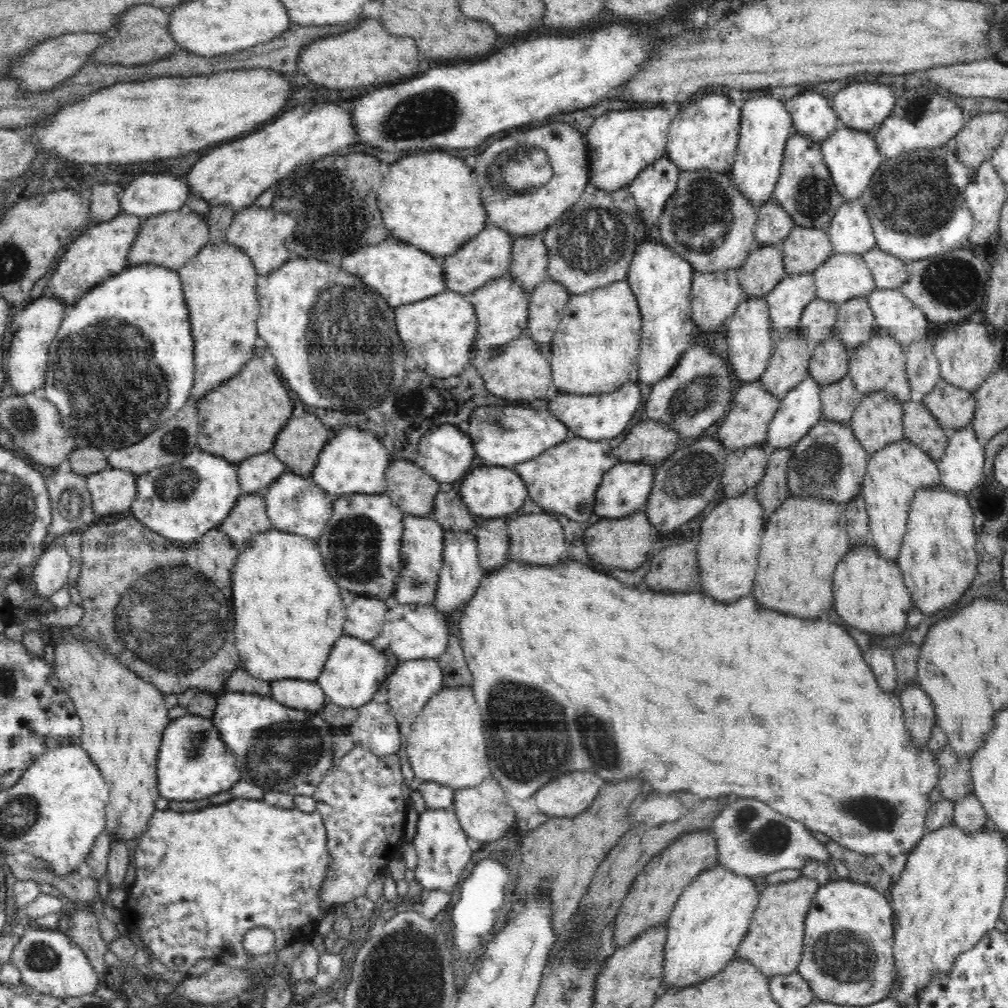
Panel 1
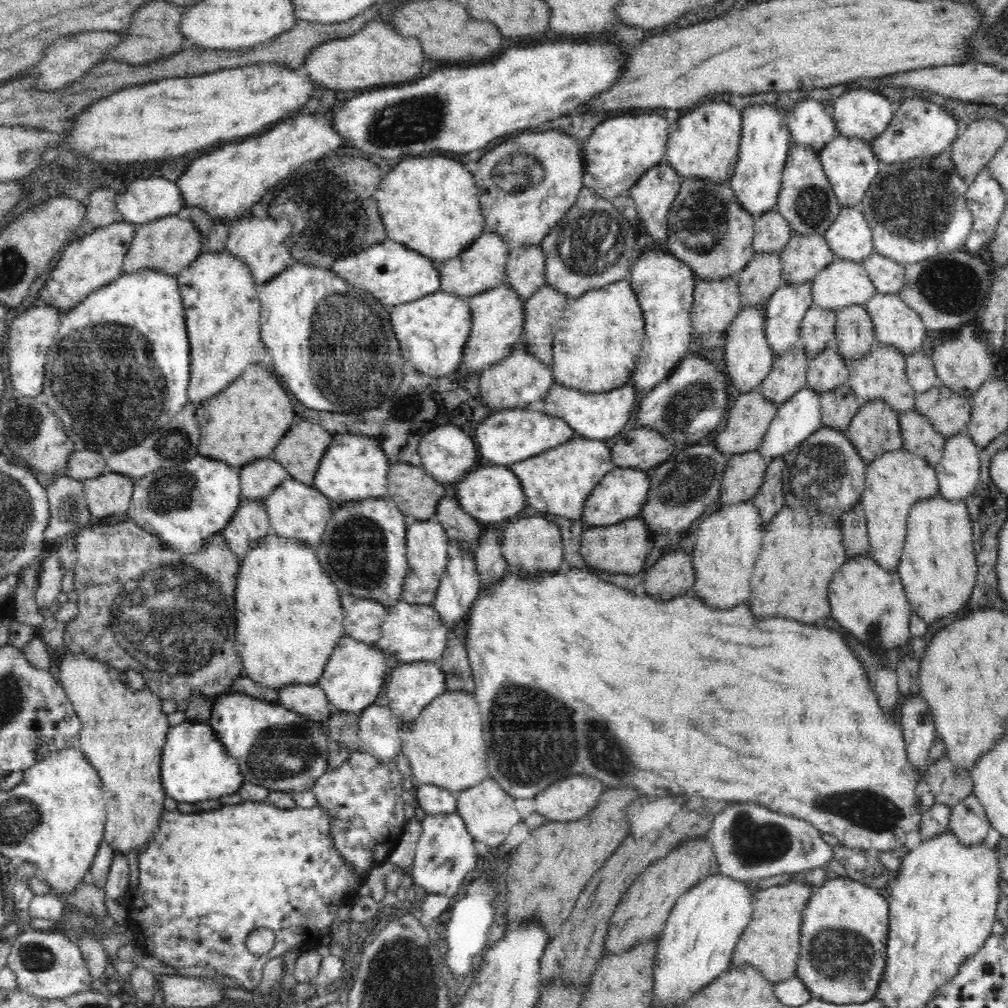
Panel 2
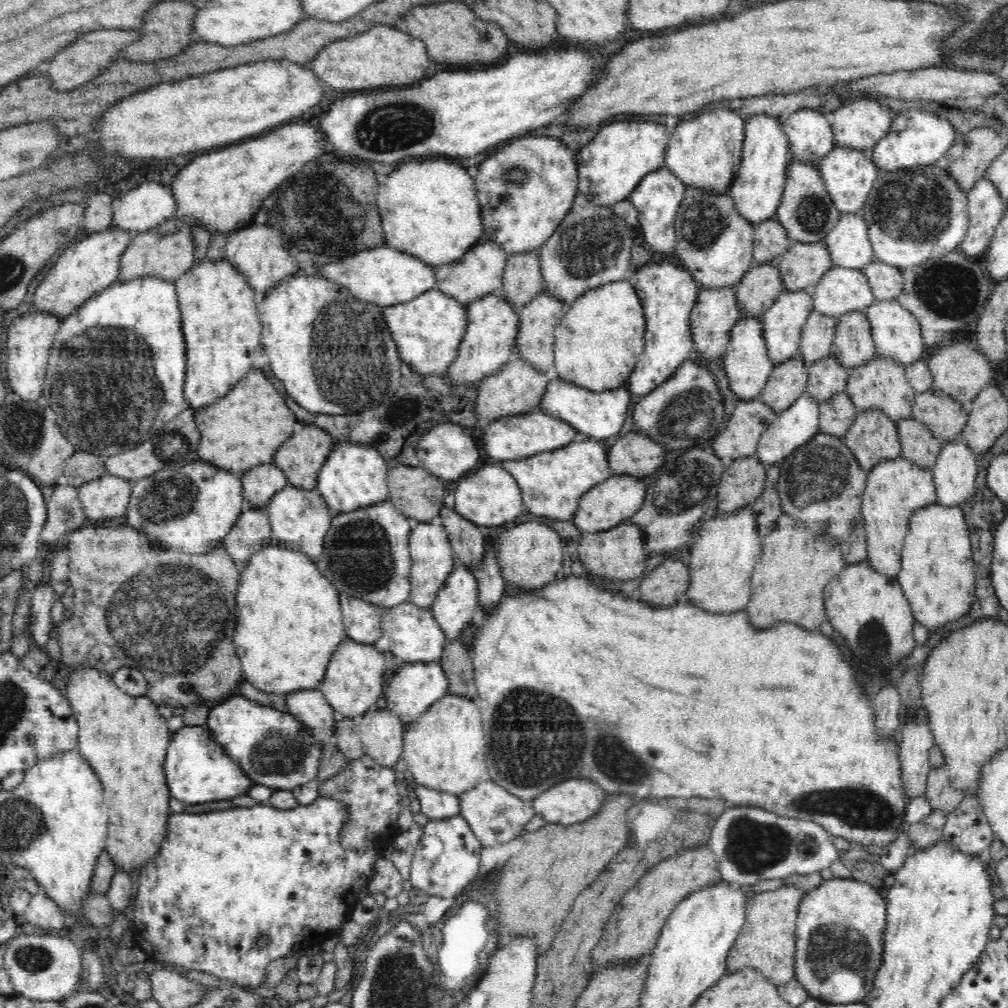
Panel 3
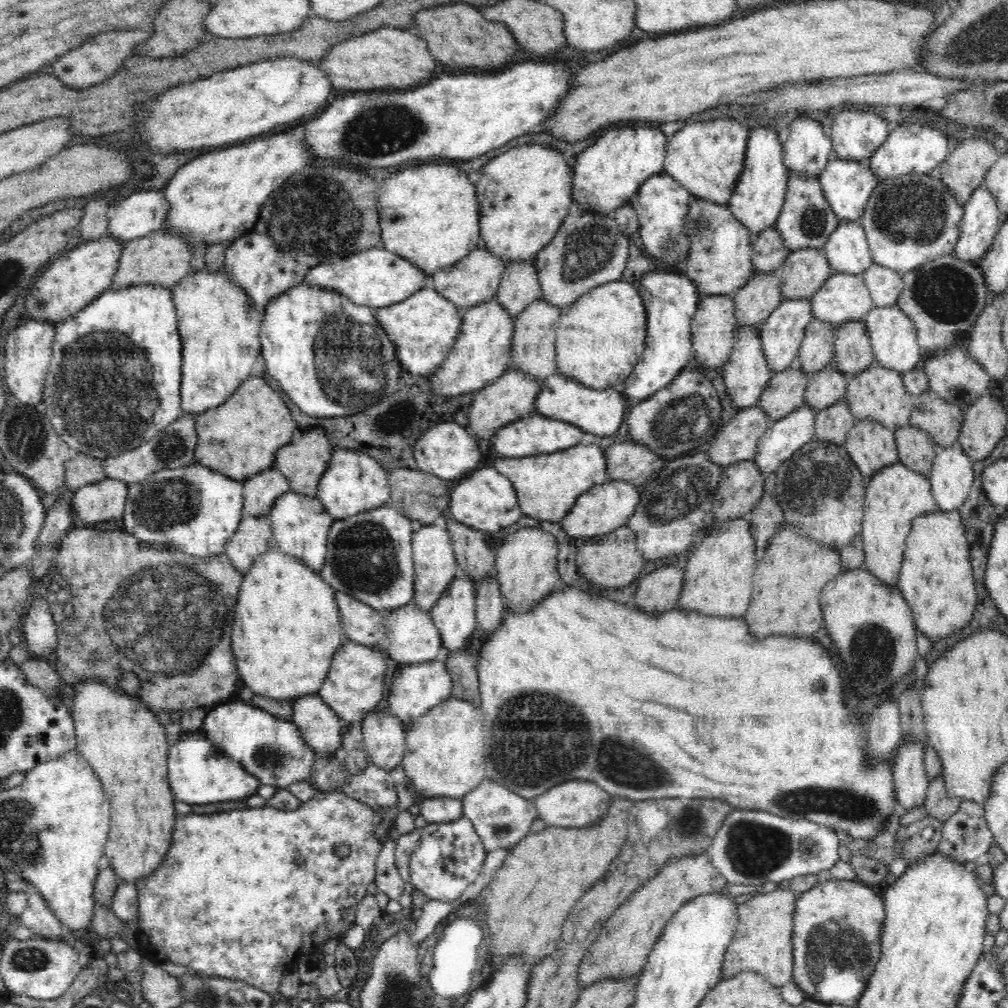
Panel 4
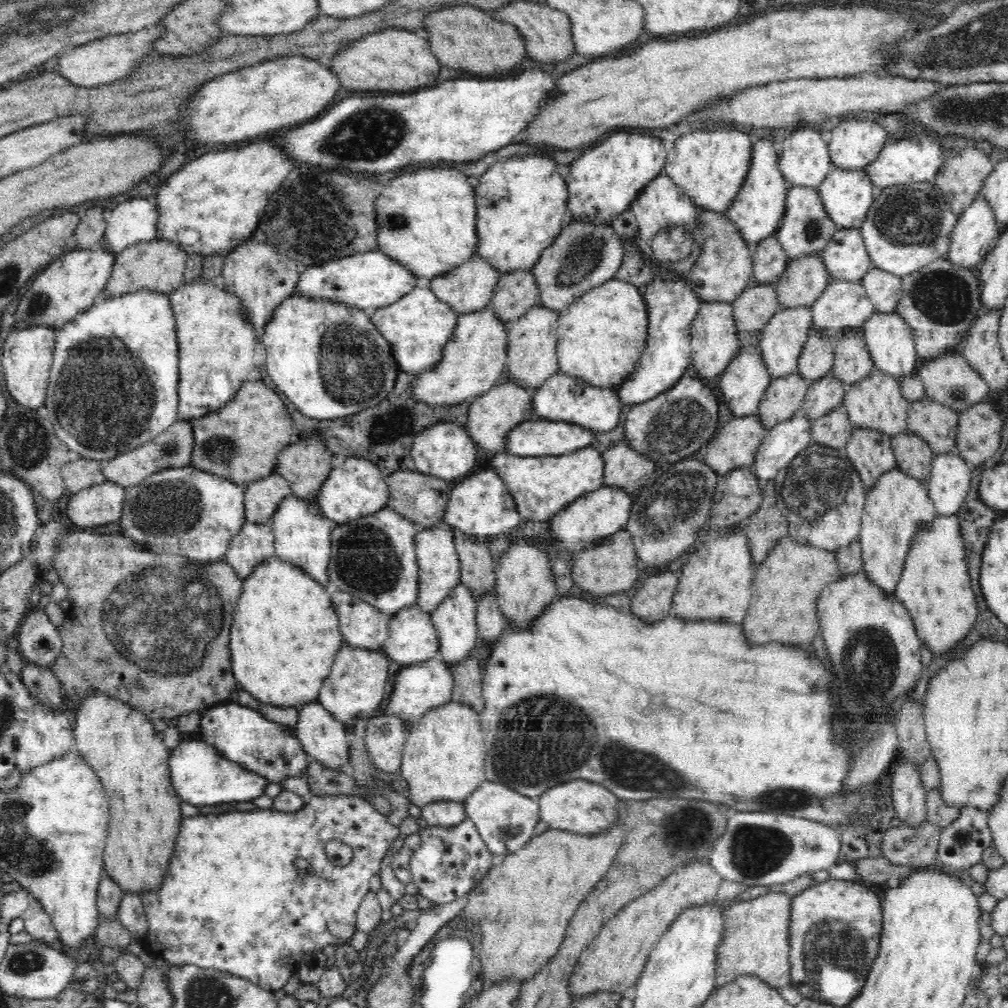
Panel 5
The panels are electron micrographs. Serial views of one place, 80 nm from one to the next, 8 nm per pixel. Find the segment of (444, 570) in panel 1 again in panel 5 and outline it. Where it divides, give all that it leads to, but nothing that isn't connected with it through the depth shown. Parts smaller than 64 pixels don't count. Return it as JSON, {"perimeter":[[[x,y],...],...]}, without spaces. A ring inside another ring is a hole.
{"perimeter":[[[458,583],[450,591],[450,594],[442,599],[436,610],[431,612],[431,619],[434,623],[440,644],[440,654],[448,664],[457,663],[465,659],[470,654],[470,650],[475,647],[478,637],[478,627],[476,620],[477,600],[472,595],[472,591],[464,585]]]}

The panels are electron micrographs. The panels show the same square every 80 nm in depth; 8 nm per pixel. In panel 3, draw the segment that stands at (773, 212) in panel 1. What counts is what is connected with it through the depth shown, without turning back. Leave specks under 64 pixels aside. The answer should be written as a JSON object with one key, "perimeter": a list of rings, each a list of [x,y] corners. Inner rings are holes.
{"perimeter":[[[776,218],[765,220],[756,225],[753,244],[753,264],[769,263],[789,249],[790,238],[786,229]]]}

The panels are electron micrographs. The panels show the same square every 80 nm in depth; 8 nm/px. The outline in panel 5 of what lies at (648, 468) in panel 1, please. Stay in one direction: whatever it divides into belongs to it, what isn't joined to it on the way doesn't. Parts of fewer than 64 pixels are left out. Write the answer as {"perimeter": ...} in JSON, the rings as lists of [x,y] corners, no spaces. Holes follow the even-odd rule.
{"perimeter":[[[602,485],[598,490],[580,496],[566,508],[557,512],[549,520],[549,530],[553,538],[554,547],[578,553],[580,551],[600,545],[607,536],[621,531],[627,525],[632,498],[626,490],[620,487]]]}

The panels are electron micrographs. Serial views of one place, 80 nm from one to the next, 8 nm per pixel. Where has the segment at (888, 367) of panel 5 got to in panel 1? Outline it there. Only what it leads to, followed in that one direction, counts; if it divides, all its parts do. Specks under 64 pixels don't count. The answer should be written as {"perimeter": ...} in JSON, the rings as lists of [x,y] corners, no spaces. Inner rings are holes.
{"perimeter":[[[876,287],[866,299],[874,313],[879,332],[890,335],[902,346],[926,339],[928,320],[900,289]]]}

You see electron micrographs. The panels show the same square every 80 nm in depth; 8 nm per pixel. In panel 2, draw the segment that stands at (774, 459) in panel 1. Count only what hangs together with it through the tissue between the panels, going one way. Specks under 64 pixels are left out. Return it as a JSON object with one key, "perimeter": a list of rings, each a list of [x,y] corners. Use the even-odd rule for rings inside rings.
{"perimeter":[[[783,455],[775,456],[772,460],[768,460],[764,482],[760,486],[760,490],[752,498],[752,503],[758,507],[764,522],[770,522],[774,515],[785,506],[782,486],[783,470]]]}

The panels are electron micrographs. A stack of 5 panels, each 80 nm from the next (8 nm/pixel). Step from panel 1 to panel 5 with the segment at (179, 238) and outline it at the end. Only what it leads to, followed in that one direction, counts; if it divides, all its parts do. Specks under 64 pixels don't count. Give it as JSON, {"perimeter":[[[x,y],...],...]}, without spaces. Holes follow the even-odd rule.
{"perimeter":[[[158,237],[145,243],[130,245],[116,254],[110,280],[106,283],[106,288],[102,290],[102,294],[120,296],[146,289],[168,295],[184,283],[183,274],[184,270],[186,270],[188,257],[188,253],[180,248],[180,245]]]}

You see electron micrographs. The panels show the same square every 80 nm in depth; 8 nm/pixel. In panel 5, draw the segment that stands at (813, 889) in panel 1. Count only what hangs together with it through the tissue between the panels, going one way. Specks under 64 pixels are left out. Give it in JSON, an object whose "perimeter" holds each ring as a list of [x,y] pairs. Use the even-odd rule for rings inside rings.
{"perimeter":[[[767,892],[748,902],[738,901],[725,910],[724,936],[718,946],[716,987],[726,986],[740,976],[758,976],[780,990],[791,985],[789,926],[794,896]]]}

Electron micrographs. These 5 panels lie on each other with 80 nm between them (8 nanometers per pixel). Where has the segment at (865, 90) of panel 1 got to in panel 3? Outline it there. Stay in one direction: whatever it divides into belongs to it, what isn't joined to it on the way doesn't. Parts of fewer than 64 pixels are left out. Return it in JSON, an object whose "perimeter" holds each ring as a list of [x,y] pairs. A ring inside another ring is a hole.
{"perimeter":[[[852,96],[830,115],[833,137],[838,147],[869,153],[888,134],[892,113],[874,97]]]}

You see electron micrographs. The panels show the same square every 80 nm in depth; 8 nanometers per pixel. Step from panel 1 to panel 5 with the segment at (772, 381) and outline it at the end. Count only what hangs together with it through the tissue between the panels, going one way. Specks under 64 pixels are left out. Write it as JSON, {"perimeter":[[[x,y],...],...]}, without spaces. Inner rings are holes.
{"perimeter":[[[798,373],[774,379],[760,399],[758,416],[763,426],[770,430],[803,408],[803,400],[813,380],[802,378]]]}

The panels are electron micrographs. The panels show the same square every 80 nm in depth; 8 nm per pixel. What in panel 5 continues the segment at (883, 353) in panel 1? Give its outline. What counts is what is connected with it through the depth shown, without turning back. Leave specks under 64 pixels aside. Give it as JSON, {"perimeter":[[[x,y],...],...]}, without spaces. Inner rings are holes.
{"perimeter":[[[875,371],[858,384],[846,386],[842,408],[848,413],[853,427],[886,433],[889,437],[906,433],[910,402],[903,398],[899,382],[899,378]]]}

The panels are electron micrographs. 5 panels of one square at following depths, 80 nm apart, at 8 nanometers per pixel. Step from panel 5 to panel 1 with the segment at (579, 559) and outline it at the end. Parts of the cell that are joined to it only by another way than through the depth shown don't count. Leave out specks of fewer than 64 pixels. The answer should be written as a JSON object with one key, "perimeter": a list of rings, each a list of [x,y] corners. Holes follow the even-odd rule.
{"perimeter":[[[642,510],[621,519],[599,519],[587,526],[583,539],[594,562],[602,564],[606,569],[634,570],[648,558],[648,553],[654,551],[655,534],[648,515]]]}

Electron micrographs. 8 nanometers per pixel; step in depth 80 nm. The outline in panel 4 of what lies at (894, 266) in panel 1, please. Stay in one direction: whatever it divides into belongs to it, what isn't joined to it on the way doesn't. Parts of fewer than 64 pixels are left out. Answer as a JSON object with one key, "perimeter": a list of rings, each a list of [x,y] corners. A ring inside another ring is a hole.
{"perimeter":[[[874,263],[860,275],[869,290],[874,306],[883,307],[897,304],[898,297],[903,291],[902,274]]]}

